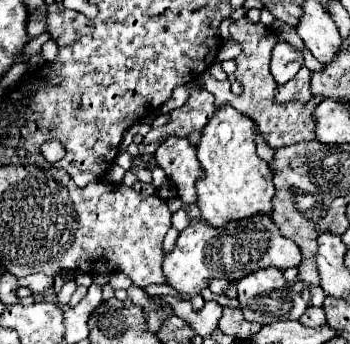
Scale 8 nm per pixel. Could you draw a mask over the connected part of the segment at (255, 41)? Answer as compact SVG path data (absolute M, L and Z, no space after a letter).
M246 17L238 19L232 23L230 27L230 37L242 47L240 55L234 59L236 61L236 79L242 83L244 91L242 95L234 95L230 91L230 83L222 83L216 81L208 71L204 71L200 75L202 85L206 91L210 91L216 97L216 107L222 103L230 103L234 109L238 109L244 115L250 115L258 129L262 131L264 139L274 147L286 147L286 145L294 145L300 141L310 141L314 139L314 119L312 119L312 109L322 101L322 97L312 97L308 103L284 103L284 105L276 105L274 103L274 89L276 89L276 81L270 75L270 51L276 45L276 33L268 27L264 27L262 23L250 23Z

